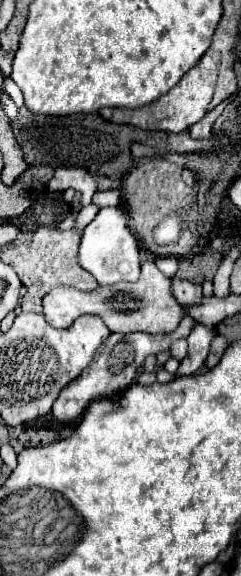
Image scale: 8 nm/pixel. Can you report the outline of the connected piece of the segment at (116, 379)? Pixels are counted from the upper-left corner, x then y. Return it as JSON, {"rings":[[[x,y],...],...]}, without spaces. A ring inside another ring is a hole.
{"rings":[[[186,317],[182,319],[178,331],[174,331],[172,335],[148,335],[148,333],[130,333],[130,335],[116,335],[116,333],[110,333],[108,339],[100,345],[94,361],[90,363],[90,367],[86,367],[80,377],[76,377],[76,381],[68,383],[68,387],[64,387],[60,391],[60,397],[54,401],[54,407],[52,407],[52,415],[60,421],[74,421],[78,419],[92,401],[96,399],[102,399],[102,397],[116,397],[124,387],[128,387],[132,383],[132,379],[136,377],[136,371],[138,367],[142,367],[144,359],[148,355],[156,355],[164,349],[170,347],[170,343],[178,337],[186,337],[192,329],[196,321]]]}

